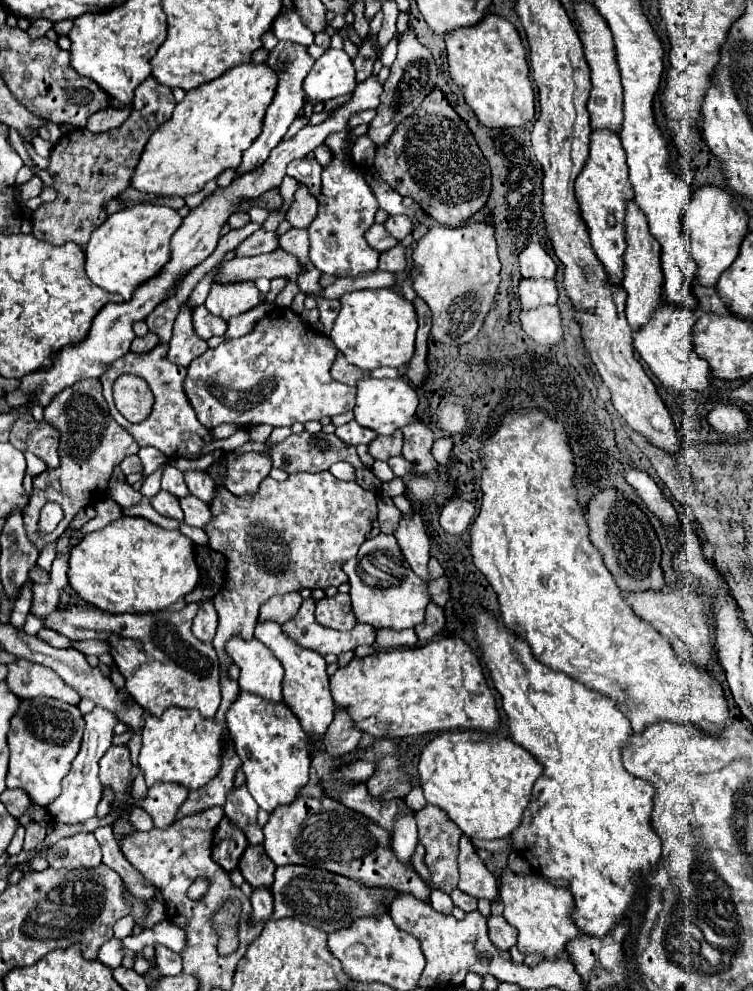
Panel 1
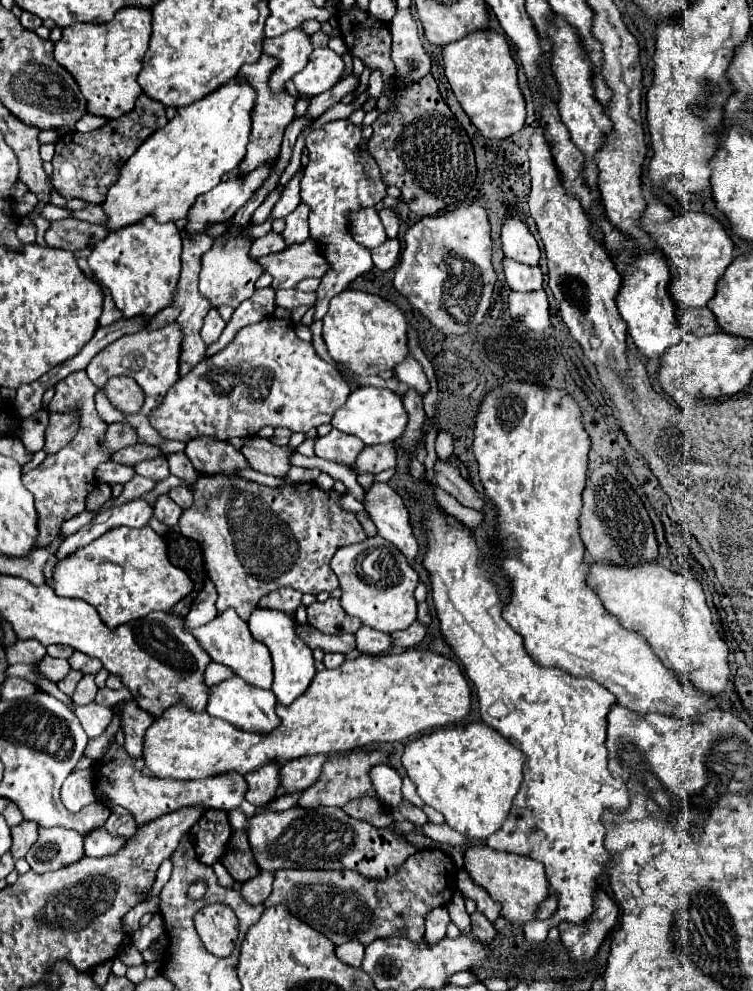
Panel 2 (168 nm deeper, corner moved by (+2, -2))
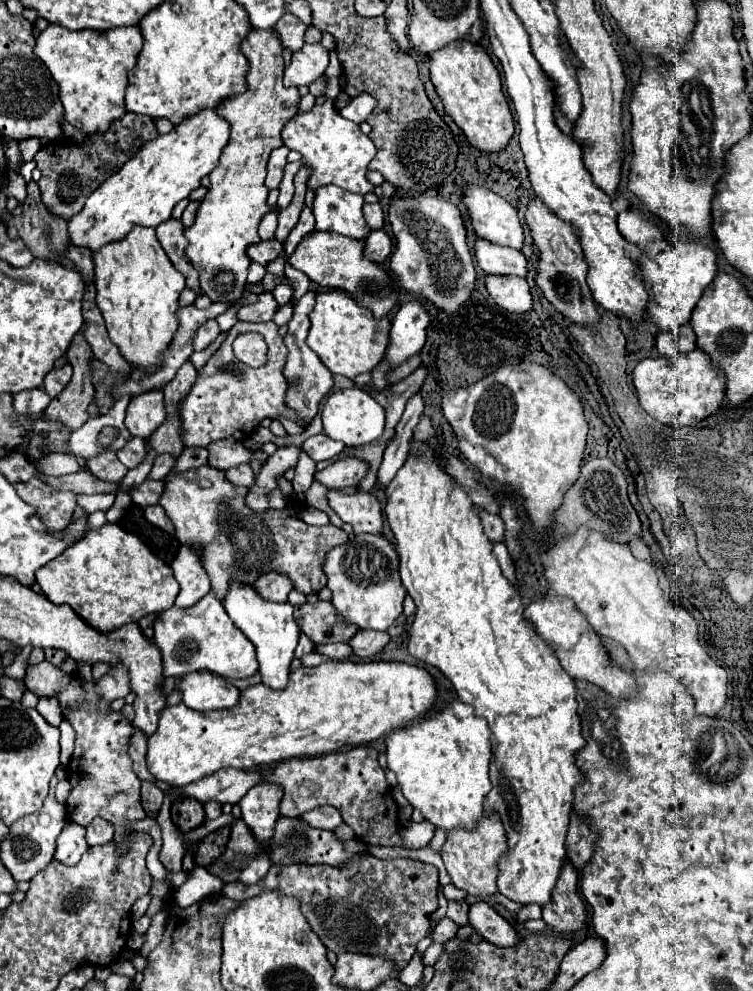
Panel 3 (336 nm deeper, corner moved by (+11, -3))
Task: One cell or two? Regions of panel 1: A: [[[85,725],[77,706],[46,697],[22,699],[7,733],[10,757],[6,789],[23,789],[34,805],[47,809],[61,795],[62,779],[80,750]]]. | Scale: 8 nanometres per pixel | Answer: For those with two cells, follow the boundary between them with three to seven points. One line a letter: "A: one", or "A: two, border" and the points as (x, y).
A: one

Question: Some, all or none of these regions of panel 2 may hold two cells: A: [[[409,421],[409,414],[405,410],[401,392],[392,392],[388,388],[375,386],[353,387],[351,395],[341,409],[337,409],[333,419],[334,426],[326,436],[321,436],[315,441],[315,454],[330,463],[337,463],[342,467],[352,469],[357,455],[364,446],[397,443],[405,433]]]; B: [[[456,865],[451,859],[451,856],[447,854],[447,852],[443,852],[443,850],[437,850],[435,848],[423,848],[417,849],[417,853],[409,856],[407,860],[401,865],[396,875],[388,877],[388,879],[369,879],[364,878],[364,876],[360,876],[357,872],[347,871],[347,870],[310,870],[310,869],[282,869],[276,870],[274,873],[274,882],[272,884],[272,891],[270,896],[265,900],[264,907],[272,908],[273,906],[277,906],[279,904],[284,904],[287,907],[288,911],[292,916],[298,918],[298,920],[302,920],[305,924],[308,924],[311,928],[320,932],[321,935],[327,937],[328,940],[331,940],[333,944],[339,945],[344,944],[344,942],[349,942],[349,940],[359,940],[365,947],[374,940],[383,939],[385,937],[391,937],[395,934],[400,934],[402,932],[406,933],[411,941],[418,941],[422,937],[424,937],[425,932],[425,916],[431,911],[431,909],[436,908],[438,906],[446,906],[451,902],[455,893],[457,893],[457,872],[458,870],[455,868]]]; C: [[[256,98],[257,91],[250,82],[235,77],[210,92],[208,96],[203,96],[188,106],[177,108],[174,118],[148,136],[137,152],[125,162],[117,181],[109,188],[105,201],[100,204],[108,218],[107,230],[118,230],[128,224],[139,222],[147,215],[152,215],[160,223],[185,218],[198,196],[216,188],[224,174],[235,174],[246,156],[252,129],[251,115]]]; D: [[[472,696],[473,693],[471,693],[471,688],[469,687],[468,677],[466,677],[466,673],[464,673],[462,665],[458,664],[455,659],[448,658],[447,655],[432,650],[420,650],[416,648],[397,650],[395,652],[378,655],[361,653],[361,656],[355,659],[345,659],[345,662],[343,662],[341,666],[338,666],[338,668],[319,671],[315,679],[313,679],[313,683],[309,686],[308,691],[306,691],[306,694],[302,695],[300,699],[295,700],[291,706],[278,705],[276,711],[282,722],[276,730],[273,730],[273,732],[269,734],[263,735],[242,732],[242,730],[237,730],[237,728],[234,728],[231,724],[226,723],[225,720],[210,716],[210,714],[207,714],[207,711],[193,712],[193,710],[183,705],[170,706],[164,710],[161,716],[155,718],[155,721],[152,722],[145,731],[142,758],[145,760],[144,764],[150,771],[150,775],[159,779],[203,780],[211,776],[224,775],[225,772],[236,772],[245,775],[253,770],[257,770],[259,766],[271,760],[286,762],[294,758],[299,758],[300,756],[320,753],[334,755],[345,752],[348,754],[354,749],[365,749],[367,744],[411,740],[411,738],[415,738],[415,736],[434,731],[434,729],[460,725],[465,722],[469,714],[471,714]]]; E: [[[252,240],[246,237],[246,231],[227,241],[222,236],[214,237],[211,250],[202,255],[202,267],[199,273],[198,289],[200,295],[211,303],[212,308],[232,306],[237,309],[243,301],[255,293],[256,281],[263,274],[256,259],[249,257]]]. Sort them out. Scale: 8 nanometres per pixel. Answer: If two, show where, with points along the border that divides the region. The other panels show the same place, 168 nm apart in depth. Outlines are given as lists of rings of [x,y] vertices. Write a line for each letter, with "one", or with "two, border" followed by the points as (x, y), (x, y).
A: two, border (334, 428), (356, 435), (365, 444)
B: one
C: one
D: one
E: one

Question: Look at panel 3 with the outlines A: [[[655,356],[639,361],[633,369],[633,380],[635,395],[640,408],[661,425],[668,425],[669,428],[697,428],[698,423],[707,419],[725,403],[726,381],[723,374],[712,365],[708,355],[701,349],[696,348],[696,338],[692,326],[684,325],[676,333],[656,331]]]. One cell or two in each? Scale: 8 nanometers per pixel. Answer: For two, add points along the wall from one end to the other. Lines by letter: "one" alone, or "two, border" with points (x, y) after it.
A: two, border (696, 349), (693, 348), (688, 352), (670, 357), (656, 355)

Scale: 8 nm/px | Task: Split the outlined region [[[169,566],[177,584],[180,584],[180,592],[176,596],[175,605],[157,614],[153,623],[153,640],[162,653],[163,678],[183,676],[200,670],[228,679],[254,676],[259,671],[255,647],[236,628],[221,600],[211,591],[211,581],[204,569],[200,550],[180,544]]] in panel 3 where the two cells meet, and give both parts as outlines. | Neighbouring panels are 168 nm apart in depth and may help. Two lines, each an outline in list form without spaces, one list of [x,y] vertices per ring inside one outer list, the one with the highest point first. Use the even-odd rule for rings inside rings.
[[[180,544],[169,566],[177,584],[180,584],[180,592],[175,599],[178,607],[192,606],[210,592],[211,581],[204,569],[200,550],[191,545]]]
[[[211,590],[192,606],[180,608],[173,605],[157,614],[153,623],[153,640],[162,653],[164,679],[200,670],[207,670],[223,678],[242,679],[252,677],[259,671],[253,643],[236,628],[221,600]]]

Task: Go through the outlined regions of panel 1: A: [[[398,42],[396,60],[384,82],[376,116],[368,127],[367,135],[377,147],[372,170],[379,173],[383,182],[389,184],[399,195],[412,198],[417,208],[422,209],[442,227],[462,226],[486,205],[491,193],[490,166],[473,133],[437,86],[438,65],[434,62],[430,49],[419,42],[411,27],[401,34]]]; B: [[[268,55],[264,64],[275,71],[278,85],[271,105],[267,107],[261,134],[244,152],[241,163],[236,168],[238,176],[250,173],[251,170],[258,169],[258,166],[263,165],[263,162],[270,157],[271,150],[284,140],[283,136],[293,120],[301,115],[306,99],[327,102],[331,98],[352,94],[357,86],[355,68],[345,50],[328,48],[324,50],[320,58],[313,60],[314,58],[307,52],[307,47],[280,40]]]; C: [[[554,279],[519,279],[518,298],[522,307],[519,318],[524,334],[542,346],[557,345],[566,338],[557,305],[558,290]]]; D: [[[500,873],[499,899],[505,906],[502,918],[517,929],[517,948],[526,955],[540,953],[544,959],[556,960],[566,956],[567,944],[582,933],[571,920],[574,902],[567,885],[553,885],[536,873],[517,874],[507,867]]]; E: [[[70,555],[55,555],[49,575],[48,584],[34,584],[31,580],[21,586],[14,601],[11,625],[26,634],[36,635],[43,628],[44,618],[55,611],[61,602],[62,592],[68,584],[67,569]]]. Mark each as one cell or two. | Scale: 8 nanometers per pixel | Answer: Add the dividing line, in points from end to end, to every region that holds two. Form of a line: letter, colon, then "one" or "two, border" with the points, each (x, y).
A: two, border (437, 86), (422, 100), (413, 113), (405, 117), (394, 128), (389, 139), (377, 148)
B: two, border (315, 60), (302, 82), (302, 89), (306, 98)
C: two, border (555, 305), (545, 304), (522, 309)
D: one
E: two, border (34, 584), (31, 587), (32, 598), (23, 627), (24, 630)

